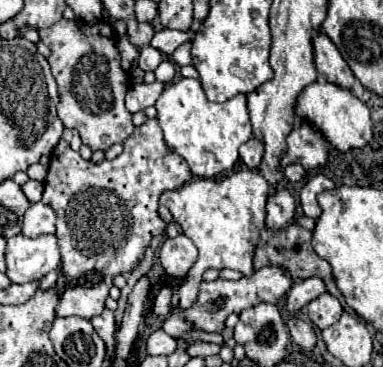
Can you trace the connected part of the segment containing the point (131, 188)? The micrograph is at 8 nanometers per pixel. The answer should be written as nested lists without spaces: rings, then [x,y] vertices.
[[[147,120],[143,126],[139,126],[125,142],[123,142],[123,154],[115,160],[103,160],[101,164],[93,164],[89,160],[83,160],[79,152],[71,150],[65,140],[57,144],[57,148],[51,154],[51,164],[47,178],[43,182],[43,202],[49,204],[57,214],[57,242],[63,256],[63,272],[87,272],[93,278],[93,286],[73,286],[67,288],[61,294],[57,316],[81,316],[91,320],[93,316],[101,314],[105,310],[105,300],[109,296],[109,288],[113,286],[111,280],[117,274],[127,274],[137,266],[141,260],[141,254],[145,252],[145,246],[155,234],[165,232],[165,222],[157,214],[157,202],[159,196],[165,190],[175,190],[191,180],[191,172],[187,168],[187,162],[181,156],[173,156],[165,150],[165,142],[161,138],[161,128],[155,120]]]

